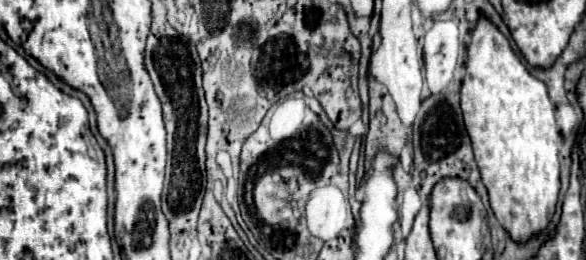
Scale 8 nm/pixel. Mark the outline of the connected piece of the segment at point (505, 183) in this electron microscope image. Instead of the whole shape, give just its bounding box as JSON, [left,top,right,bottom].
[461,18,559,244]

